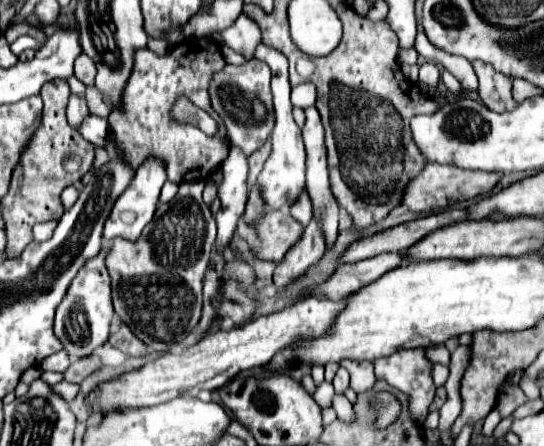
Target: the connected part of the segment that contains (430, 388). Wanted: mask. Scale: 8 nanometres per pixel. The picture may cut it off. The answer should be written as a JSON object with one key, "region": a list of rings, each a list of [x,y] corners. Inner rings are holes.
{"region":[[[401,349],[391,357],[375,359],[373,365],[377,377],[409,395],[411,413],[423,425],[429,413],[429,405],[435,397],[431,363],[425,359],[425,349]]]}

